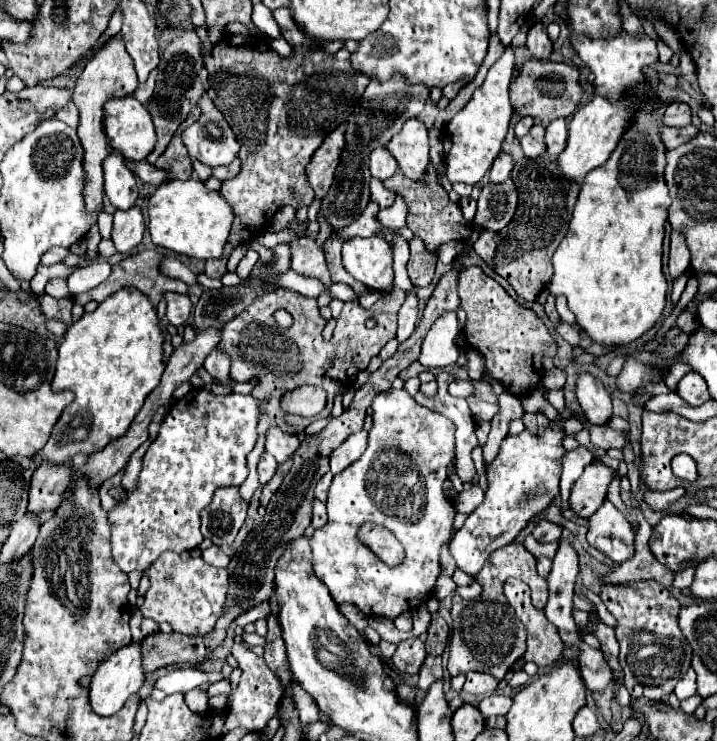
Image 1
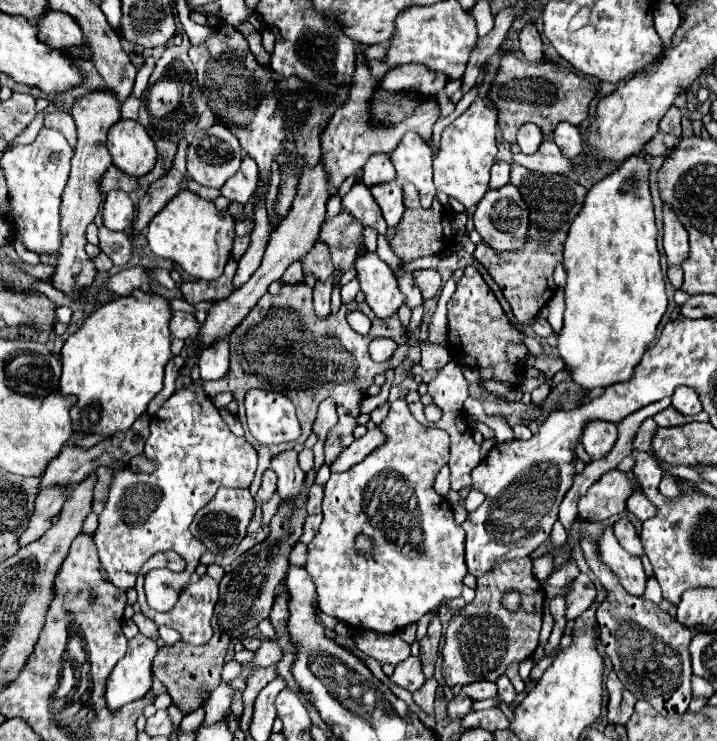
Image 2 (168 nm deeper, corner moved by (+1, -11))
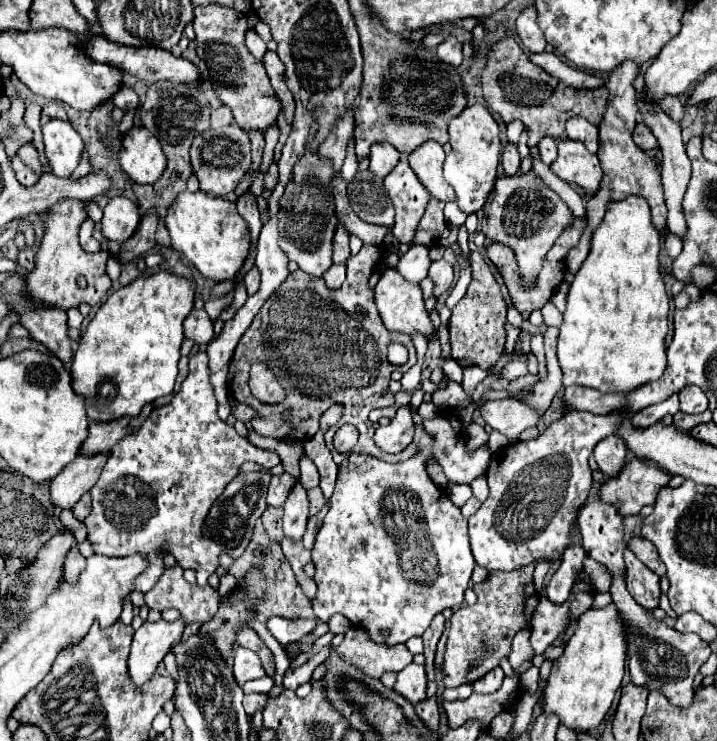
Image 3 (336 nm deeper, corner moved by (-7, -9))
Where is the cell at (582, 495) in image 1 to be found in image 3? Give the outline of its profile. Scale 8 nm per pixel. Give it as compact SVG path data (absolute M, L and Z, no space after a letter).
M632 459L618 477L608 479L600 487L600 499L616 505L622 515L638 515L644 505L654 505L658 491L666 487L670 479L672 475L666 471Z

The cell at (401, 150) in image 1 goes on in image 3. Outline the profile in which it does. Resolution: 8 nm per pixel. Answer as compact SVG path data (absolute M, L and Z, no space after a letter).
M426 141L416 151L408 155L408 163L418 175L418 179L424 183L424 187L436 197L438 201L454 201L454 189L444 181L442 165L444 165L444 149L436 141Z

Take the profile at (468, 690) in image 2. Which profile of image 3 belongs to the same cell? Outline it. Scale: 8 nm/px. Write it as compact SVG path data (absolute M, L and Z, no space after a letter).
M496 667L492 669L492 673L486 673L484 677L480 677L480 681L472 683L474 693L494 693L502 685L502 679L504 679L504 671Z

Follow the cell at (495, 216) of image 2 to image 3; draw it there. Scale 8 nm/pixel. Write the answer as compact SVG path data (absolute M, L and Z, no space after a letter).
M534 171L524 173L524 175L498 177L488 207L486 207L486 215L480 221L482 233L488 239L504 243L506 247L514 251L518 273L524 287L536 285L536 277L542 269L542 261L546 253L550 251L554 241L560 237L562 229L566 229L574 221L572 211L552 189L544 185L544 181Z

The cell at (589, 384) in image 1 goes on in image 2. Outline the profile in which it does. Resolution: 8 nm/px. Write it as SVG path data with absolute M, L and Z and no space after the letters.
M594 419L582 431L582 445L592 459L604 457L616 443L616 425Z

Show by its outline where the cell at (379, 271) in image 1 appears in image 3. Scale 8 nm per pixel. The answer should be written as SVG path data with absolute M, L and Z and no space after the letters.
M388 269L378 285L376 285L376 307L380 311L382 323L384 327L388 327L390 331L398 331L398 333L406 333L406 335L414 335L420 333L426 339L434 339L436 329L430 321L428 311L424 309L424 299L422 299L422 289L420 285L408 285L408 281L404 281L404 277L400 277L400 273L396 273L396 269Z

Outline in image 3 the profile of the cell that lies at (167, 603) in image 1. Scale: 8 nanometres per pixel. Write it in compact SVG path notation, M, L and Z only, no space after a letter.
M180 565L164 569L158 585L144 595L150 609L164 611L174 607L186 619L186 623L206 623L216 615L218 609L218 591L210 585L198 587L184 579Z

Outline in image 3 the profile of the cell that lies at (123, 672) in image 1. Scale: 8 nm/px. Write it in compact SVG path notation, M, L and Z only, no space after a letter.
M180 617L178 621L144 621L142 627L134 633L134 641L128 657L128 671L136 685L146 683L156 671L158 663L168 655L170 647L182 639L186 621Z

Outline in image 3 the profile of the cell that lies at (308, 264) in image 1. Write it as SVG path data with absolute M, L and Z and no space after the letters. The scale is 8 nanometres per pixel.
M340 225L336 229L334 235L334 263L346 263L346 259L350 257L350 245L348 245L348 231L344 229L344 225Z

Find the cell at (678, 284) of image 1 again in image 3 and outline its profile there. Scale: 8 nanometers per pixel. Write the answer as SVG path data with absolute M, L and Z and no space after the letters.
M666 231L664 249L666 249L666 253L674 259L674 257L682 251L682 241L680 241L680 237L678 237L678 235L674 235L674 233L670 233L670 231Z

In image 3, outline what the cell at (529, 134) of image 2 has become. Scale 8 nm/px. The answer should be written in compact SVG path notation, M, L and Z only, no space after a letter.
M544 137L540 143L538 143L538 153L542 157L542 161L546 165L552 165L552 161L556 161L558 157L558 147L556 147L556 141L552 137Z

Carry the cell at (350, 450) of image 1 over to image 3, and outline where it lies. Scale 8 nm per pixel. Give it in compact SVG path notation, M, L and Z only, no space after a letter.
M400 407L396 417L390 419L388 425L380 425L376 429L374 441L386 453L400 453L404 451L414 439L414 421L412 411L408 407Z

